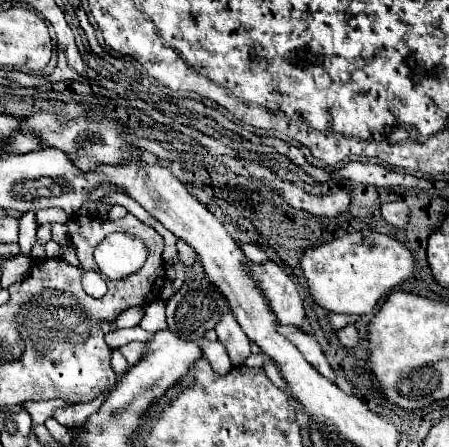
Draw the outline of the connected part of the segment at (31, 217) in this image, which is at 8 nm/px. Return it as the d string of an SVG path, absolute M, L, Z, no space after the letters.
M29 211L24 213L19 220L18 244L22 248L22 254L26 254L26 256L31 253L31 249L37 239L36 232L38 225L36 225L35 216L34 212Z

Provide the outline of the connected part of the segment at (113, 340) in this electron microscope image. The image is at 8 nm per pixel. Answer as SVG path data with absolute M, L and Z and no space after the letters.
M136 326L133 328L110 331L105 335L105 340L110 348L115 349L132 341L148 342L152 337L153 333L149 333L141 327Z

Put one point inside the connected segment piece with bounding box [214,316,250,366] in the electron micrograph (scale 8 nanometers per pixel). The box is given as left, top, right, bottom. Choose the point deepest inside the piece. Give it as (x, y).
(229, 333)

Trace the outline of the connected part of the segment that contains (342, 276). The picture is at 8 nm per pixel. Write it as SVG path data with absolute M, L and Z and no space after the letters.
M374 230L346 234L334 242L306 250L302 256L302 270L314 300L328 312L356 316L370 314L388 290L410 280L414 264L412 252L402 242Z

